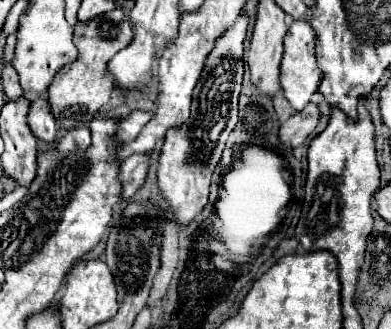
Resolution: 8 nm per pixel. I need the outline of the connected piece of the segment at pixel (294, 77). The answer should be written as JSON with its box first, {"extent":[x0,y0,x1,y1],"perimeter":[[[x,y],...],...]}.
{"extent":[281,20,323,112],"perimeter":[[[295,20],[285,36],[285,54],[281,62],[281,88],[285,98],[297,112],[301,112],[311,102],[311,96],[319,90],[321,78],[323,78],[323,72],[319,70],[315,60],[315,32],[307,22]]]}

